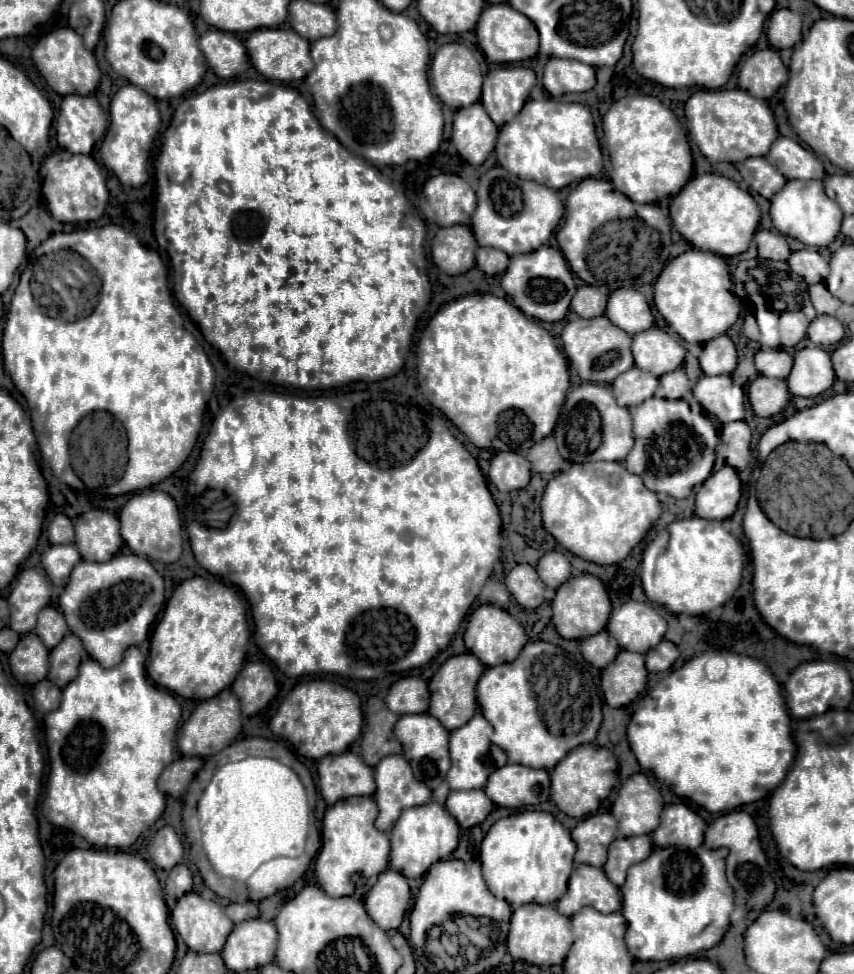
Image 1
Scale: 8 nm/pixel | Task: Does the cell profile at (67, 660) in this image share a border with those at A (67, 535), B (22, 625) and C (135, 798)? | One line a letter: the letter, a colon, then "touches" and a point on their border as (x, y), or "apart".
A: apart
B: apart
C: touches (76, 674)

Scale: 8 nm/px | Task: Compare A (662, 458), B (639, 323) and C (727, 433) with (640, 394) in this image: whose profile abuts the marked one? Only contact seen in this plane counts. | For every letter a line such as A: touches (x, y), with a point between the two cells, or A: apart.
A: touches (643, 401)
B: apart
C: apart

